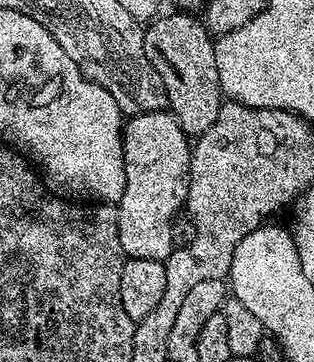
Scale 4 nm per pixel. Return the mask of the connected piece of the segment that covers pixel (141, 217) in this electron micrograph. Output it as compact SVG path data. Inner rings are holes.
M171 110L147 111L141 115L133 115L123 124L124 133L124 168L126 169L126 189L122 189L122 197L116 207L118 213L118 237L122 241L122 249L125 256L129 259L145 259L146 261L164 261L171 257L173 253L172 238L170 229L176 216L185 210L188 202L188 182L190 181L190 157L192 148L189 136L185 135L184 130L178 125L178 121L173 117Z

